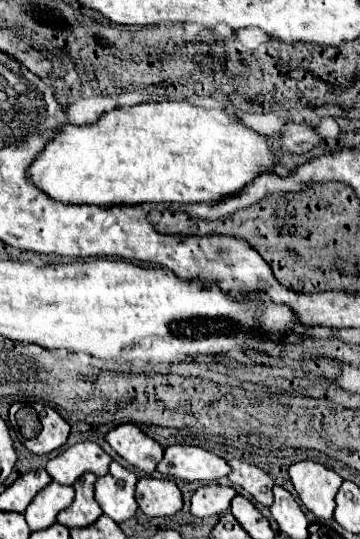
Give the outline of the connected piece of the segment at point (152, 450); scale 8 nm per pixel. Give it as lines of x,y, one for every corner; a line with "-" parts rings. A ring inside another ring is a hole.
131,423
113,427
105,435
105,441
125,461
129,461
133,467
137,467
149,475
155,471
159,457
163,457
163,447

